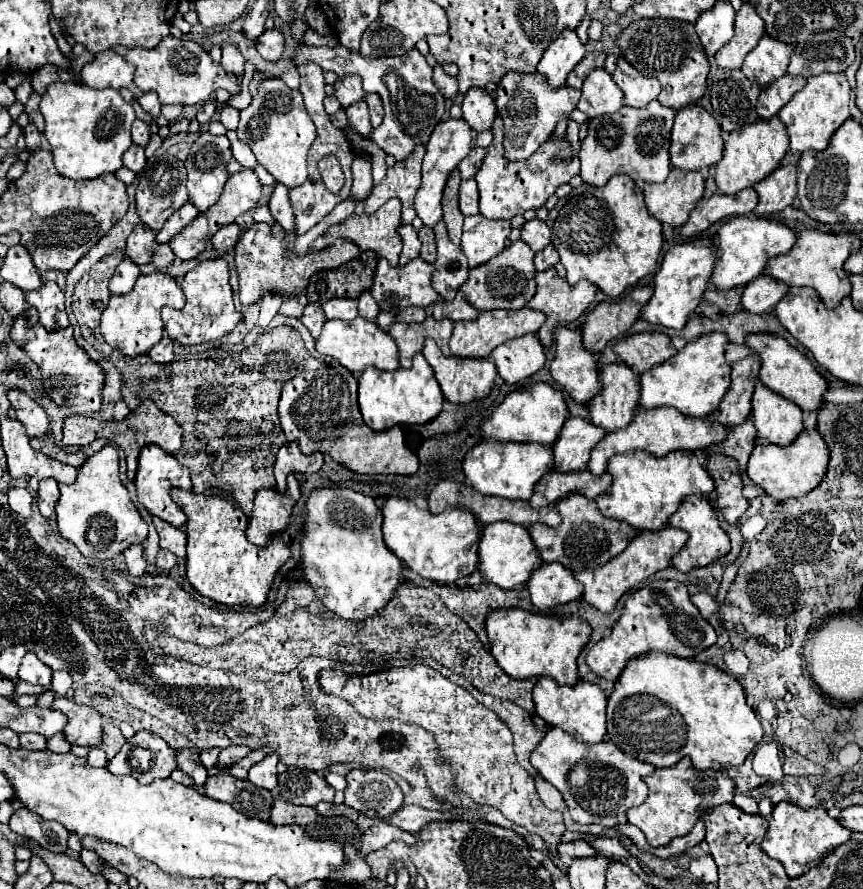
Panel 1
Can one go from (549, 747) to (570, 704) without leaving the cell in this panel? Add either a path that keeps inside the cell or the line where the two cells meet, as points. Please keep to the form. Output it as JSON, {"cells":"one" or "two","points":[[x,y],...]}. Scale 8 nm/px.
{"cells":"two","points":[[549,727],[560,727],[563,731],[574,735],[579,741],[588,744],[601,743],[601,741],[606,741],[606,738],[608,738]]}

